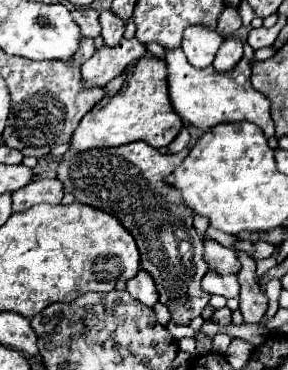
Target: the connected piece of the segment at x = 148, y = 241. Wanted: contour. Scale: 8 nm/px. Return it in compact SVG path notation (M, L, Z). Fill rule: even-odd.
M135 141L129 145L113 147L113 149L89 149L83 153L67 151L59 165L59 181L67 193L73 193L79 203L97 207L113 217L117 217L123 227L135 237L137 247L141 251L141 269L145 269L159 291L159 301L169 309L171 321L175 325L189 325L191 319L201 315L203 307L209 303L211 295L201 289L201 279L207 273L207 265L203 261L203 239L197 235L193 227L193 211L189 211L183 201L181 193L165 183L165 175L169 175L181 161L187 157L187 149L181 153L159 153L155 147L147 145L145 141ZM185 243L183 259L179 253L179 245Z

